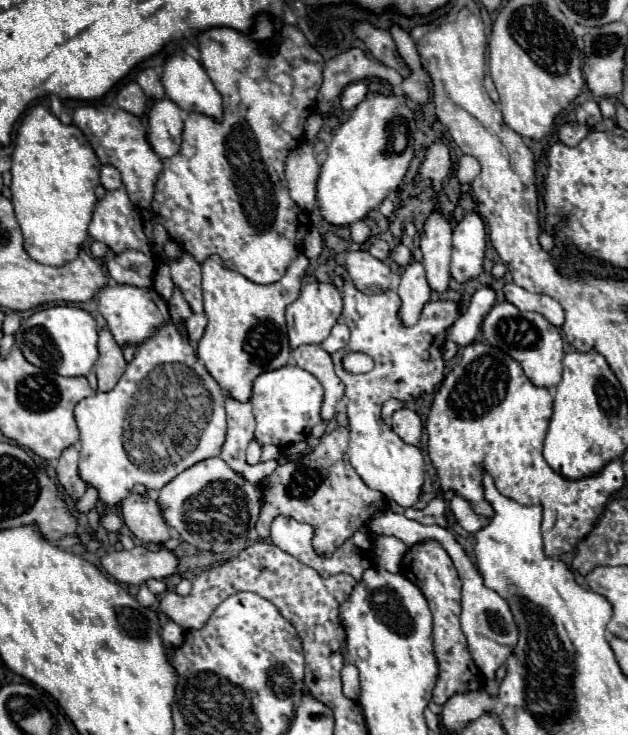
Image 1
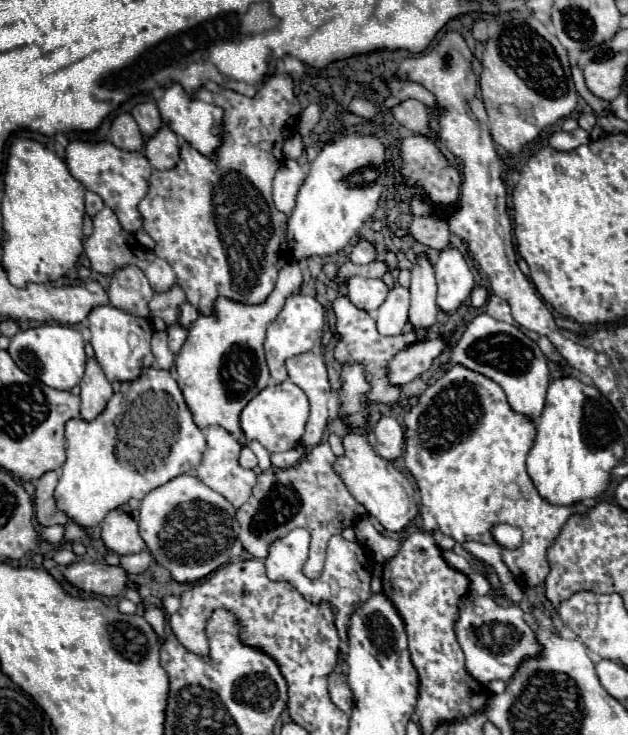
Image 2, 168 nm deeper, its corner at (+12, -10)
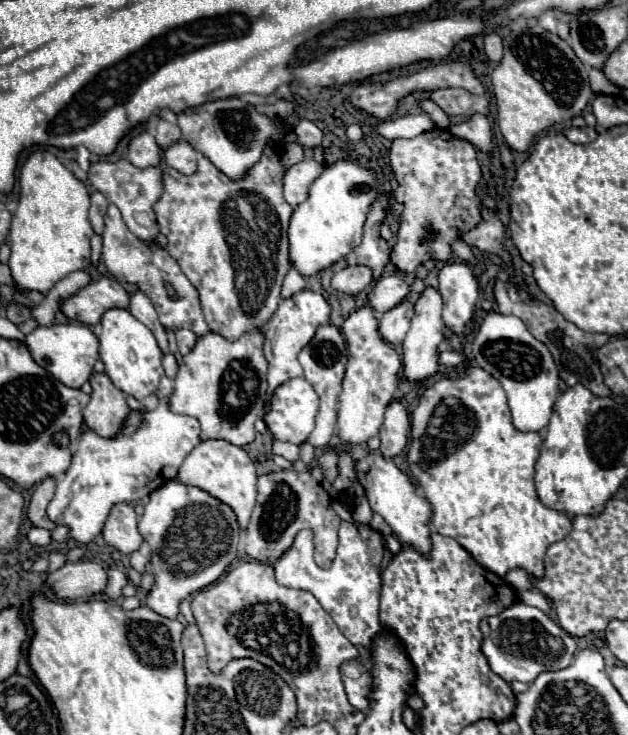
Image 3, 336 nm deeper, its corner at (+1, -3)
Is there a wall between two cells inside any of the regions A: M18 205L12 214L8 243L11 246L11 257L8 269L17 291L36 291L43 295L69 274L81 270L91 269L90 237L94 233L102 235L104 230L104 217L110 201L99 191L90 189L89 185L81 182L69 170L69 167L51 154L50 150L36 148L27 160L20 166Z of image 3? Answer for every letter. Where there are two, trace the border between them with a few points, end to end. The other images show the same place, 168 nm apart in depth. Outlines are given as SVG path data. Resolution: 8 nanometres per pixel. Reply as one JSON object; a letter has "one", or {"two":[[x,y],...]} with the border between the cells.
{"A":{"two":[[91,189],[87,213],[94,232]]}}

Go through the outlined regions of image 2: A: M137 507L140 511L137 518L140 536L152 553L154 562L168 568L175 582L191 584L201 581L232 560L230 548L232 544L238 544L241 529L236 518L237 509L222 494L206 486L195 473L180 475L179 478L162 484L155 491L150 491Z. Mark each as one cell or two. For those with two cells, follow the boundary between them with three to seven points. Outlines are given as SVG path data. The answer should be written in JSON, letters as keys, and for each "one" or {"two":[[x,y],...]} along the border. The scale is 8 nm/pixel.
{"A":"one"}

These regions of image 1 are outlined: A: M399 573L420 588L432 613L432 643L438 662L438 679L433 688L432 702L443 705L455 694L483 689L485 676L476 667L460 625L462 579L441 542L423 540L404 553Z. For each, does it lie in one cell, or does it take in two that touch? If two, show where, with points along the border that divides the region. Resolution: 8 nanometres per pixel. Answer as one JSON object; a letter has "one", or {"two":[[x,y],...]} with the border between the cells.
{"A":"one"}

